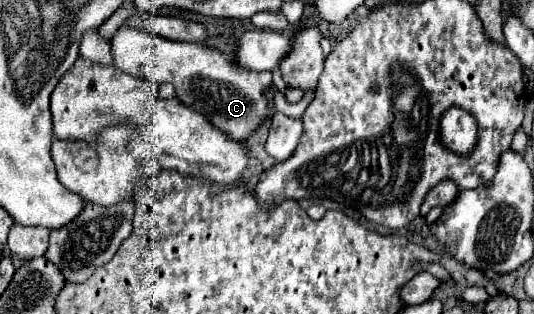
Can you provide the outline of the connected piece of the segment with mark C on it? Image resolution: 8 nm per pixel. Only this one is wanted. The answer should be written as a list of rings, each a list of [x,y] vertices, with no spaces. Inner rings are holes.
[[[118,28],[110,40],[110,46],[118,70],[138,78],[172,84],[180,102],[184,102],[188,108],[196,108],[196,112],[204,114],[214,128],[220,128],[234,142],[248,140],[266,116],[268,88],[272,86],[270,72],[250,72],[228,62],[216,48],[196,42],[166,40],[144,28]]]

